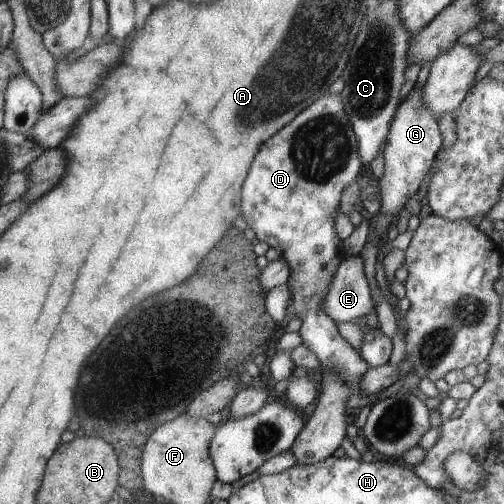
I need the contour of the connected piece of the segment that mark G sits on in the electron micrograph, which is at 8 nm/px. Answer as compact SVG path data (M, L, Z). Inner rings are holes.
M413 86L406 96L399 100L386 134L386 146L382 151L383 176L377 179L377 186L382 192L381 206L379 212L368 219L369 232L371 231L378 241L381 234L387 232L387 228L404 208L405 202L417 192L425 178L423 169L429 168L441 146L441 133L437 121L425 108L421 96L423 96L423 86Z

